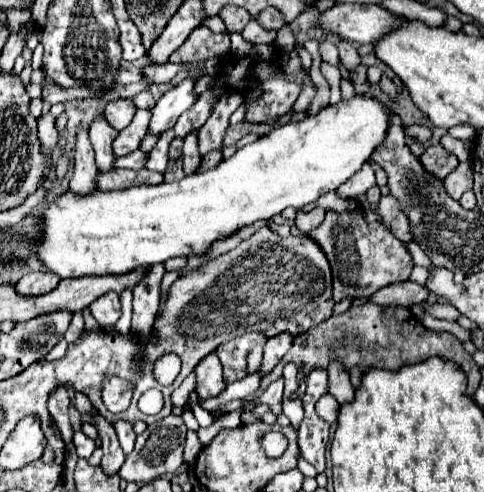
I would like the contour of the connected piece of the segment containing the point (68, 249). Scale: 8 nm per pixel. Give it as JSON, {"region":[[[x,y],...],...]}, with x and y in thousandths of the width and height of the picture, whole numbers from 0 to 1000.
{"region":[[[733,193],[725,205],[680,213],[647,238],[581,254],[535,278],[527,291],[490,303],[481,319],[461,323],[440,343],[378,360],[374,368],[192,388],[171,400],[151,388],[134,388],[81,433],[89,457],[81,486],[68,498],[68,514],[101,551],[130,567],[171,559],[258,559],[300,539],[341,535],[353,522],[428,518],[444,490],[486,478],[498,461],[523,457],[539,445],[560,445],[593,421],[626,425],[634,413],[655,409],[659,396],[692,388],[705,372],[733,356],[754,327],[762,327],[771,303],[795,283],[800,250],[800,226],[787,222],[779,201]]]}

